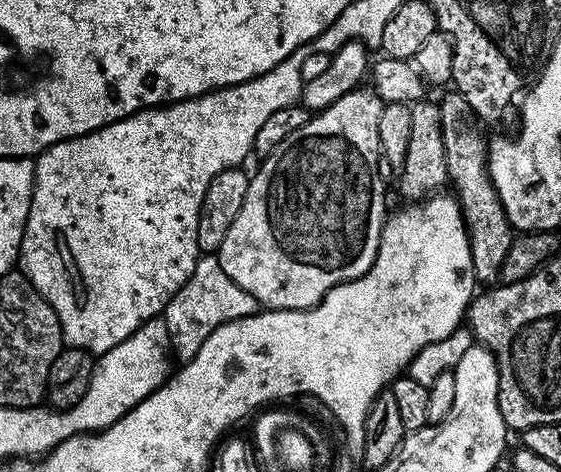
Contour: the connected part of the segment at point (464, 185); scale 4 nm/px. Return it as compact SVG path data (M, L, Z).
M451 92L444 99L439 99L438 105L442 116L442 142L446 148L450 186L456 189L454 197L464 212L464 227L468 229L476 277L481 283L495 283L500 277L502 262L510 252L514 231L492 177L488 175L488 142L480 131L481 123L460 93Z

